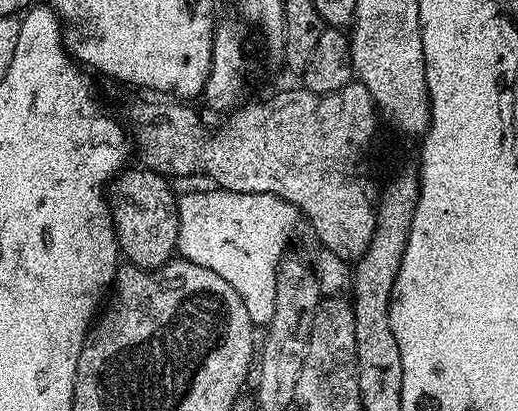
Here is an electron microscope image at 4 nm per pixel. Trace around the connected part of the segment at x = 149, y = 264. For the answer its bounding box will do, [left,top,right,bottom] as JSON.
[109,168,178,270]

